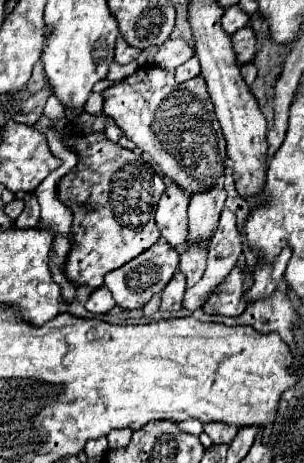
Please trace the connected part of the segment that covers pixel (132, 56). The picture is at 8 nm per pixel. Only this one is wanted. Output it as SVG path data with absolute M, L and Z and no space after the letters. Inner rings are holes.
M123 37L117 39L117 45L115 45L115 61L117 61L117 63L121 63L121 65L131 63L131 61L137 59L139 53L141 53L141 51L135 49L135 47L131 47L131 45L127 45Z

